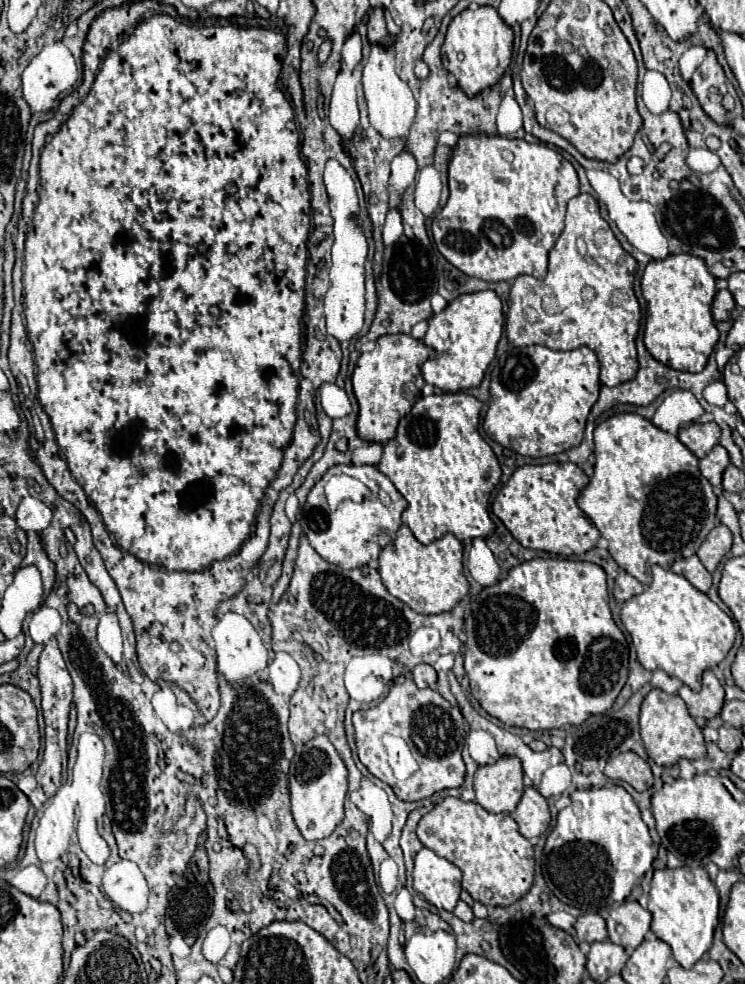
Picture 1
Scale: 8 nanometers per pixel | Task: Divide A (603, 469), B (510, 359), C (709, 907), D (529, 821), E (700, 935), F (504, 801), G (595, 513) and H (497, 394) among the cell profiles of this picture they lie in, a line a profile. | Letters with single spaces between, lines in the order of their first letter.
A G
B H
C E
D
F

